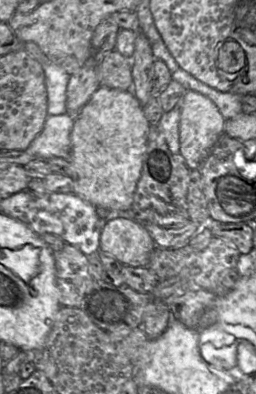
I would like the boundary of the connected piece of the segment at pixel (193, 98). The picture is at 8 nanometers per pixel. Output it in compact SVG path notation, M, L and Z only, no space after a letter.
M185 91L179 121L180 153L190 170L199 168L224 133L225 119L204 95Z

